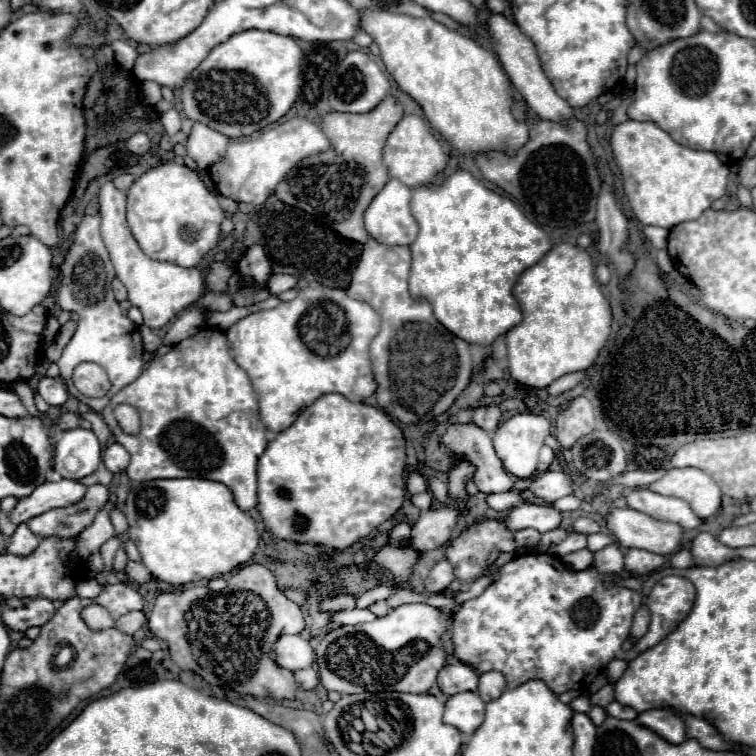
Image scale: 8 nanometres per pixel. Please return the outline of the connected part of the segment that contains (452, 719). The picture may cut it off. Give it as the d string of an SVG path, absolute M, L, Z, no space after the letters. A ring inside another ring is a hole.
M476 692L454 694L446 700L444 722L458 728L464 734L472 734L482 724L484 708L486 704L482 702L482 698L478 698Z

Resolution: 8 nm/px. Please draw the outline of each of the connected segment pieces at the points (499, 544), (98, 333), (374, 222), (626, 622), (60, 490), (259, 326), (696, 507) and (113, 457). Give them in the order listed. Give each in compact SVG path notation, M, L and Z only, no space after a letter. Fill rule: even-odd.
M484 518L482 522L474 522L470 526L466 526L458 538L454 538L448 548L446 548L446 560L452 564L454 568L454 576L458 582L474 582L482 576L488 574L492 562L488 562L490 552L492 550L500 550L500 552L514 552L518 548L534 548L540 542L540 532L532 530L532 528L524 528L524 530L508 530L504 526L504 520L500 518Z
M100 214L82 218L80 226L76 228L76 238L70 244L60 270L62 270L62 280L56 292L56 302L60 304L62 310L70 310L78 314L78 328L56 364L60 368L60 376L64 378L68 386L68 392L76 396L80 402L88 404L94 412L102 412L102 408L110 402L110 398L118 390L122 390L122 386L128 386L130 382L134 382L134 378L138 378L138 374L144 370L144 360L142 360L144 348L142 348L138 326L128 316L122 314L112 294L112 280L116 278L116 274L108 258L108 250L100 236ZM80 362L96 362L106 370L112 382L112 388L106 396L88 398L74 388L72 370Z
M390 178L364 214L368 234L378 238L378 242L386 242L388 246L410 246L418 234L410 200L412 188L402 184L398 178Z
M524 554L516 556L508 564L500 568L500 578L490 584L478 598L462 604L460 612L454 616L454 624L450 628L454 642L454 656L470 666L474 666L480 674L498 670L506 676L508 688L520 686L530 678L542 678L554 694L564 694L572 688L586 688L590 680L606 670L608 662L614 658L634 660L644 650L656 646L664 640L692 610L694 604L694 584L682 576L670 576L670 616L654 616L648 632L638 640L638 644L630 650L622 650L622 642L630 634L632 616L640 606L640 592L620 586L620 574L602 574L594 566L574 572L562 566L560 560L554 560L552 554Z
M60 480L60 482L44 482L38 486L30 496L18 500L14 512L12 512L12 522L28 522L30 518L52 510L60 506L72 506L80 502L86 494L86 486L78 480Z
M304 288L294 300L280 302L276 308L260 310L244 320L236 322L228 332L228 344L232 358L248 372L256 392L260 394L260 418L264 426L272 432L282 432L286 426L292 426L298 412L310 406L316 398L328 392L338 392L346 396L350 402L362 402L372 396L376 390L376 382L372 376L372 362L368 356L368 348L372 338L380 330L378 312L360 300L350 298L340 288Z
M672 468L648 488L664 496L686 500L700 520L716 514L722 500L720 486L698 468Z
M118 442L110 444L110 446L104 450L102 458L104 458L106 468L108 468L110 472L114 472L114 474L124 472L124 470L126 470L126 466L130 464L130 454L128 454L128 452L126 452L126 448L124 448L124 446L120 446Z

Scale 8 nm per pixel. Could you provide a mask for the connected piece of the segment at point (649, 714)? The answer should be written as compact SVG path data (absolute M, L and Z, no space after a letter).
M658 708L658 710L646 710L638 714L636 722L642 722L642 726L650 726L650 730L658 730L662 738L668 742L684 742L686 740L686 724L680 714L674 710Z

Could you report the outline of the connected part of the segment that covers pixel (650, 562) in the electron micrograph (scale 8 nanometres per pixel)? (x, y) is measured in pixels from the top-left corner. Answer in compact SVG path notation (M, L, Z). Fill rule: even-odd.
M632 548L624 556L624 564L626 564L626 570L634 576L648 576L650 572L654 572L656 568L664 564L664 556L648 552L648 550Z

